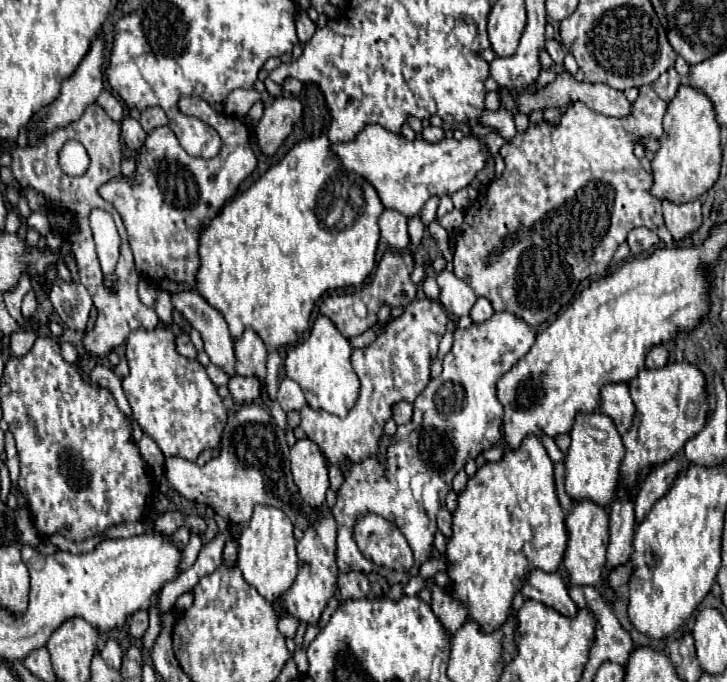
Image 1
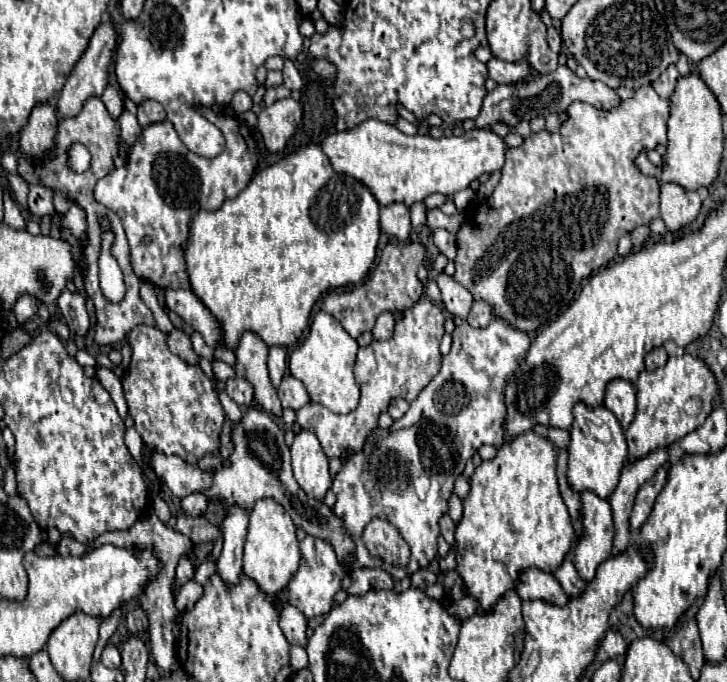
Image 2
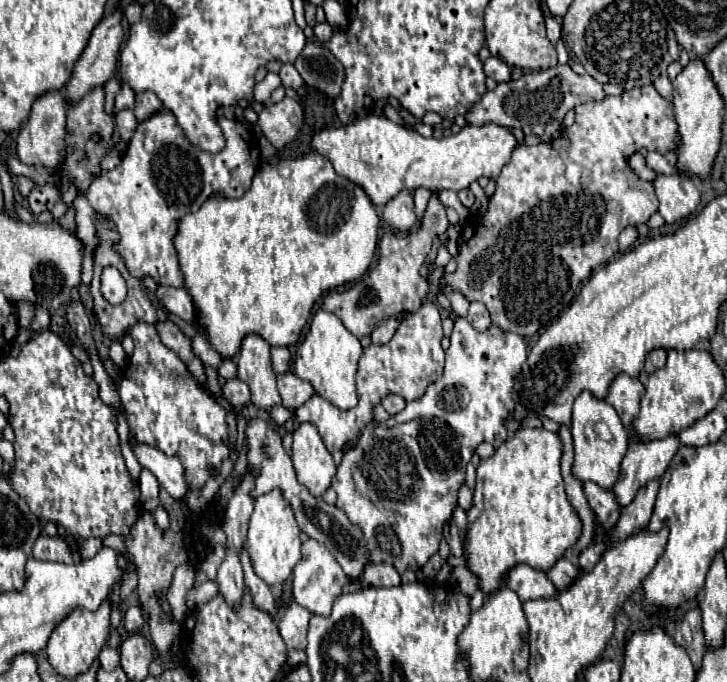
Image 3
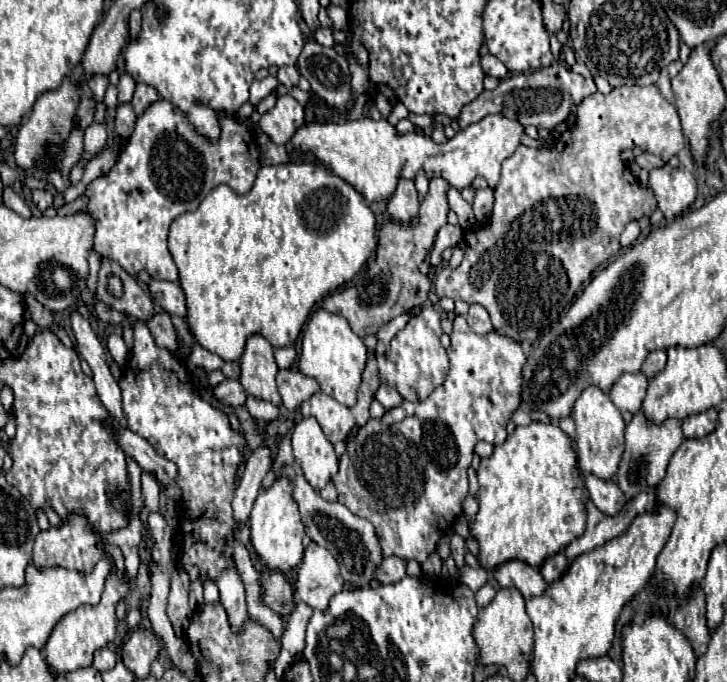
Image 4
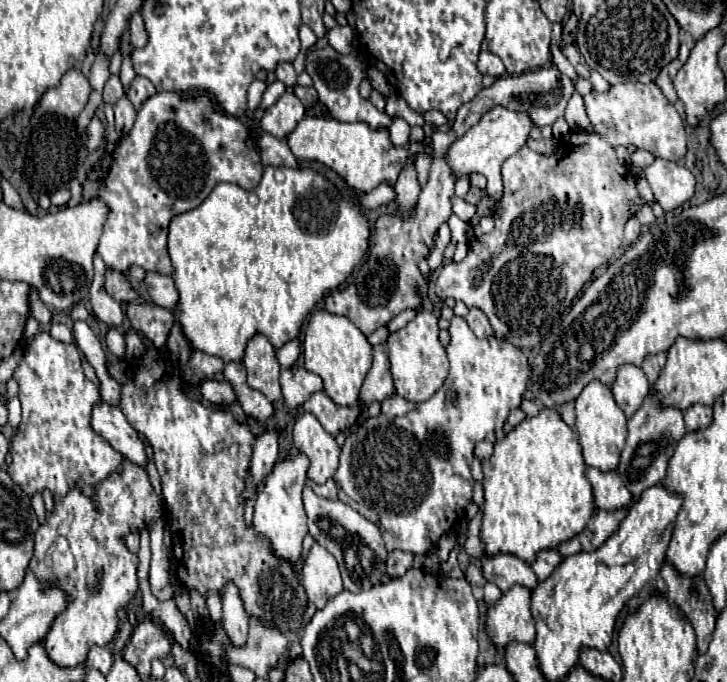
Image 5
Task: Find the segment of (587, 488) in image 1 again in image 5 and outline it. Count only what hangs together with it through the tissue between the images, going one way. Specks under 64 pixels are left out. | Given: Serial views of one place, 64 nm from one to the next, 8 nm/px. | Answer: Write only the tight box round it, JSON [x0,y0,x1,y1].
[576,380,626,472]

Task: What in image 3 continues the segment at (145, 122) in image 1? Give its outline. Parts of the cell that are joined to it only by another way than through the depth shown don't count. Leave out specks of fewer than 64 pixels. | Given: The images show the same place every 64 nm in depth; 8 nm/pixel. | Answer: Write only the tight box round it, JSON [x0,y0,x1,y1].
[134,92,162,122]

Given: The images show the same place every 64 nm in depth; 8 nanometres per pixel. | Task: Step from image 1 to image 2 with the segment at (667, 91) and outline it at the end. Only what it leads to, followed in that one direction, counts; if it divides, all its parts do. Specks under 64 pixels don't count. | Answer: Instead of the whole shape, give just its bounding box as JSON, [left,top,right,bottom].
[652,72,676,100]

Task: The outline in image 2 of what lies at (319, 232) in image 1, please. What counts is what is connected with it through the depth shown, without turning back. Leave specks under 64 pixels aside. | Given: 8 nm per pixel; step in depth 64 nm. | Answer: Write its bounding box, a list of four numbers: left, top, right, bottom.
[184,144,380,350]

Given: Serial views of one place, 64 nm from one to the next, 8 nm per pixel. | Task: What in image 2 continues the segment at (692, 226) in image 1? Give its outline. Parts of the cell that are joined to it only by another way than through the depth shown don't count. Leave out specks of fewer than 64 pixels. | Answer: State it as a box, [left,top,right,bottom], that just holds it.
[660,184,700,232]

